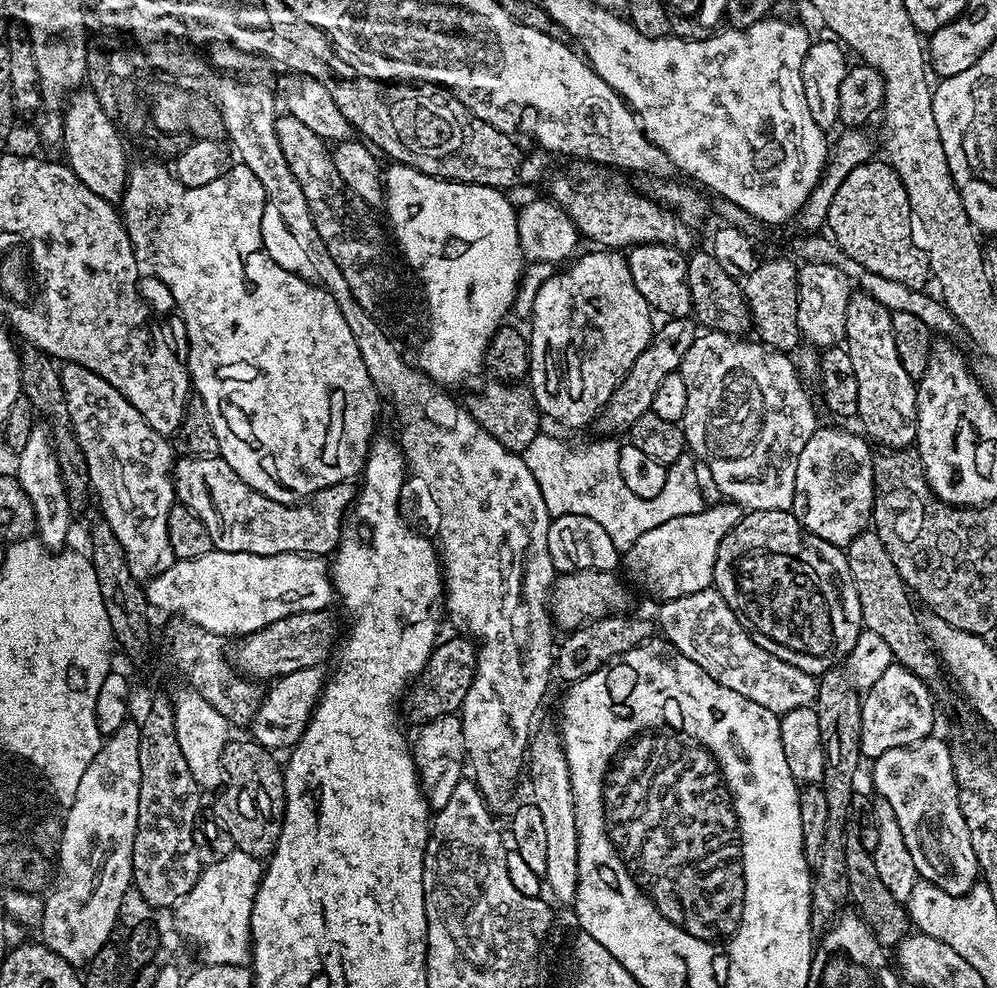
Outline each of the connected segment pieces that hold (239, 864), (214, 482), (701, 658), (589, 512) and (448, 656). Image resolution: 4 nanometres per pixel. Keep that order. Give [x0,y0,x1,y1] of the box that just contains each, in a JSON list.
[[173,850,263,967],[172,457,357,555],[658,587,817,714],[521,432,705,552],[402,635,478,724]]

